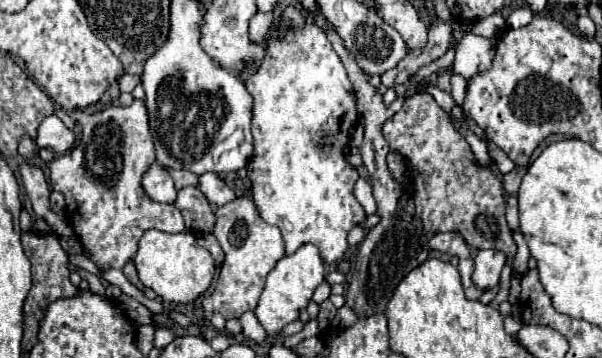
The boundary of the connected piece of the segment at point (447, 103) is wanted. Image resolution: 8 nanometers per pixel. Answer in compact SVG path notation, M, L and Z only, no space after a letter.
M429 86L429 88L427 88L427 92L429 92L429 94L433 94L433 98L437 100L437 104L439 104L445 112L451 112L451 108L455 106L455 100L451 98L451 94L447 94L447 92L439 90L437 86Z

